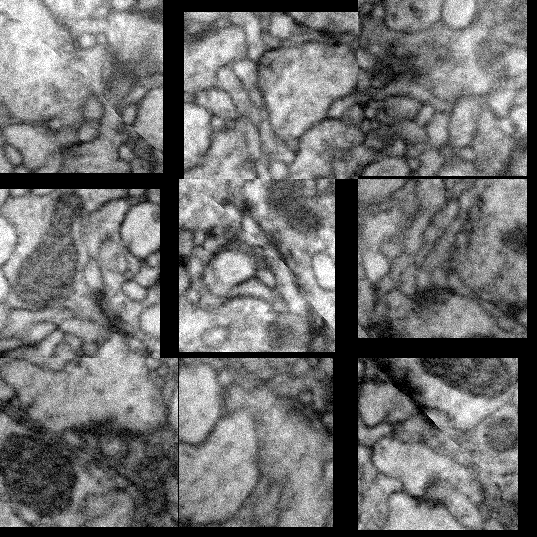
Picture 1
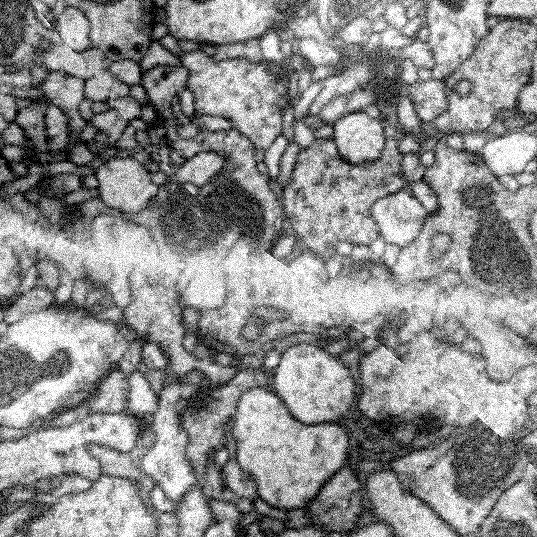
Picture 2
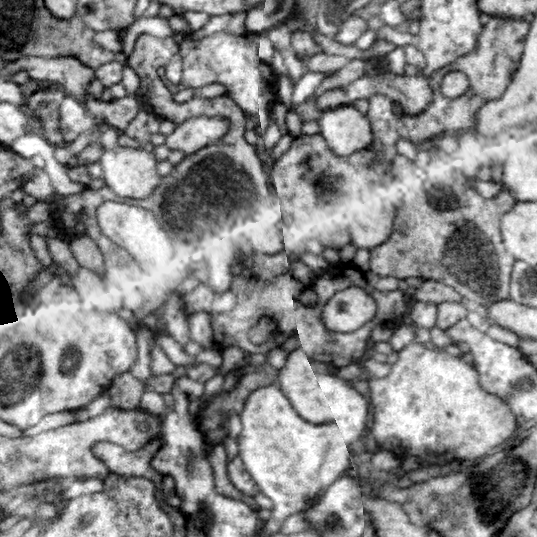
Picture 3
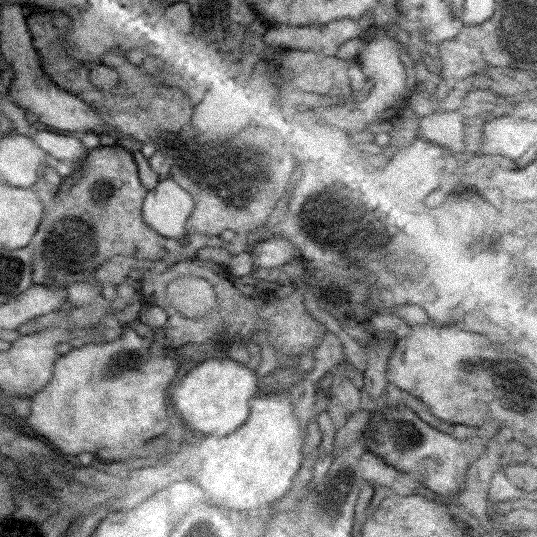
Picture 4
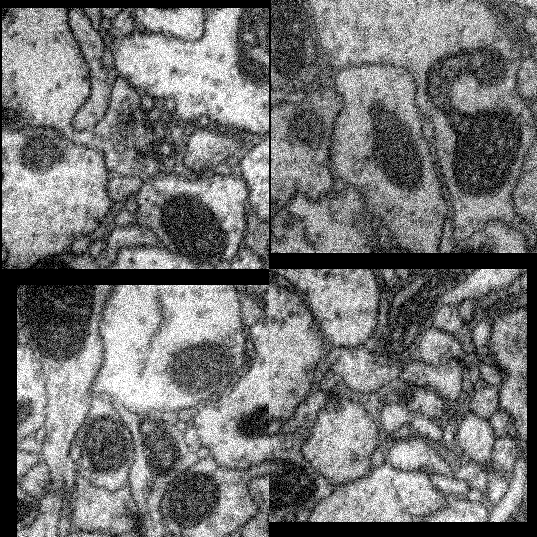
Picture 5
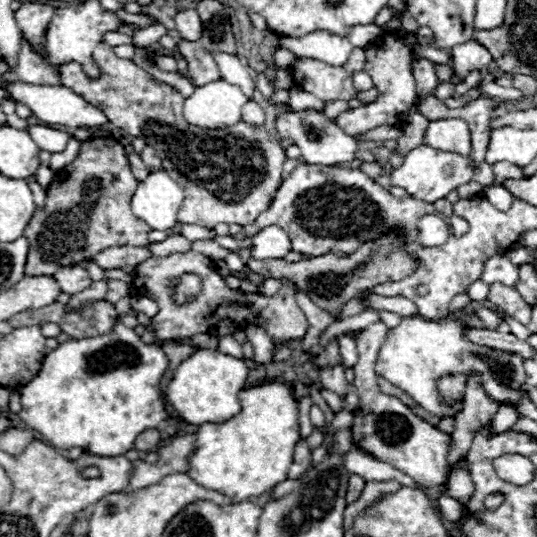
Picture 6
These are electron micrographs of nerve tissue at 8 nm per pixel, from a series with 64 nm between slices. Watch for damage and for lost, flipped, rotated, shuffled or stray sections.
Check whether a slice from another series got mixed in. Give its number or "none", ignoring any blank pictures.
5

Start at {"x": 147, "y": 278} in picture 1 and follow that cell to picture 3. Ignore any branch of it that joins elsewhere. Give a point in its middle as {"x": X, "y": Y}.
{"x": 437, "y": 203}

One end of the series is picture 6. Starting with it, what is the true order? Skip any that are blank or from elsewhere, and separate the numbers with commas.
6, 4, 3, 2, 1

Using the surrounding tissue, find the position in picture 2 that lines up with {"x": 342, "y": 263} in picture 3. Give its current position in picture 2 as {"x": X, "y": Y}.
{"x": 370, "y": 260}

